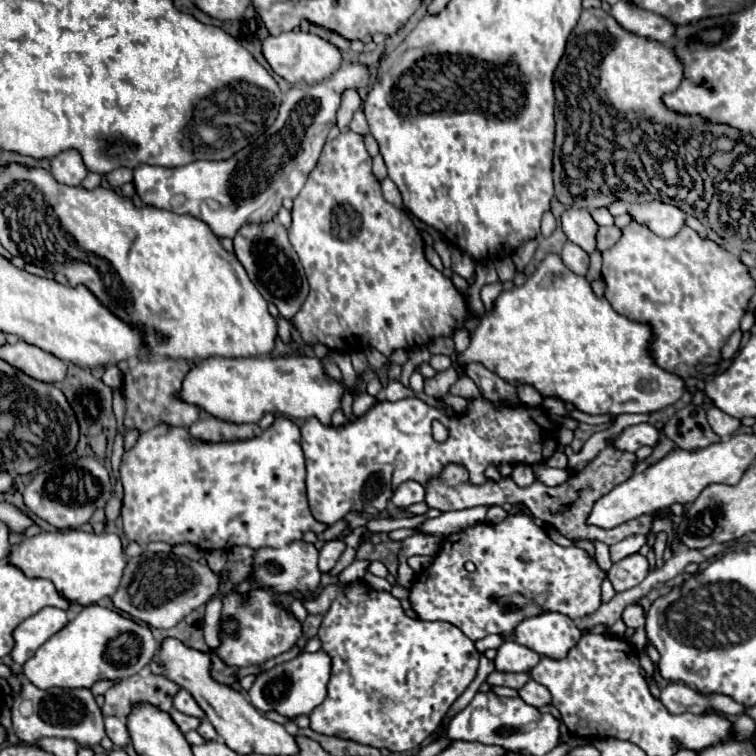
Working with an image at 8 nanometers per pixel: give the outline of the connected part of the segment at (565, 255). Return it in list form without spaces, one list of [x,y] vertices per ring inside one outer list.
[[[566,241],[564,249],[562,249],[562,259],[564,259],[564,265],[576,273],[576,275],[586,275],[588,271],[588,255],[582,247]]]

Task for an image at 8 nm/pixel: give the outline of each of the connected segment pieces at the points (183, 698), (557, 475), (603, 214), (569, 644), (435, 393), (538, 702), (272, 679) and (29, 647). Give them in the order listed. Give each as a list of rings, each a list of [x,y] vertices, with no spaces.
[[[180,691],[180,695],[176,695],[174,699],[174,707],[184,713],[184,715],[192,715],[192,717],[198,717],[198,719],[204,719],[204,711],[198,707],[198,703],[192,699],[192,695],[188,691]]]
[[[546,463],[532,465],[532,469],[534,469],[536,479],[538,479],[538,481],[542,481],[544,485],[548,485],[548,487],[564,485],[564,483],[570,479],[570,475],[568,475],[568,471],[566,471],[566,469],[552,469],[552,467],[548,467]]]
[[[598,207],[598,209],[590,209],[590,215],[594,217],[594,221],[598,223],[598,225],[612,225],[612,215],[610,215],[610,211],[606,209],[606,207]]]
[[[548,613],[536,619],[526,619],[516,627],[516,643],[536,651],[540,657],[554,661],[564,659],[580,641],[580,631],[574,621],[562,613]]]
[[[450,367],[448,371],[442,371],[442,373],[438,373],[436,377],[424,379],[424,393],[430,395],[430,397],[436,397],[436,399],[446,397],[450,385],[456,383],[456,379],[458,379],[458,375],[456,375],[456,371]]]
[[[530,679],[518,693],[520,693],[520,697],[522,697],[528,705],[532,705],[532,707],[536,707],[536,709],[546,707],[546,705],[552,705],[552,695],[550,695],[550,691],[548,691],[544,685],[540,685],[540,683],[532,681],[532,679]]]
[[[324,651],[318,653],[300,653],[298,657],[274,665],[272,669],[260,673],[248,691],[250,703],[266,713],[276,711],[286,717],[300,717],[310,715],[324,699],[326,699],[326,683],[330,679],[330,657]]]
[[[44,607],[36,615],[28,617],[14,631],[16,647],[12,651],[12,659],[18,665],[24,665],[42,643],[46,643],[52,635],[56,635],[66,625],[68,625],[66,611],[56,607]]]

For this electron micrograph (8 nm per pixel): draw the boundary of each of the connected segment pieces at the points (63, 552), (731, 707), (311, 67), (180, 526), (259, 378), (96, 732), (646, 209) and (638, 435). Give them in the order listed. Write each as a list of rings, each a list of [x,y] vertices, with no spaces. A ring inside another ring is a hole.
[[[80,529],[54,531],[26,537],[14,545],[6,557],[6,563],[22,569],[26,577],[42,577],[56,585],[56,591],[64,595],[66,601],[76,605],[94,605],[102,597],[114,595],[120,585],[122,571],[126,567],[122,545],[114,533],[86,533]]]
[[[668,683],[660,695],[662,705],[674,713],[706,713],[710,709],[720,711],[724,715],[742,715],[746,707],[726,695],[700,695],[696,689],[684,683]]]
[[[290,31],[290,33],[266,37],[262,41],[262,55],[266,57],[272,71],[282,79],[286,79],[290,85],[312,85],[312,83],[324,81],[342,65],[340,51],[332,43],[320,39],[318,35],[302,33],[302,31],[298,33]]]
[[[276,417],[272,427],[260,437],[234,443],[200,443],[192,439],[184,427],[154,427],[152,431],[140,435],[136,445],[124,453],[120,479],[124,487],[124,531],[128,541],[136,541],[140,545],[166,541],[168,545],[192,543],[202,551],[230,551],[230,547],[236,545],[260,549],[282,547],[284,543],[302,539],[306,531],[320,533],[326,529],[326,525],[316,521],[308,509],[300,431],[286,417]]]
[[[288,355],[278,359],[206,359],[186,373],[176,397],[228,423],[258,423],[264,413],[274,413],[296,419],[316,417],[320,423],[330,425],[332,413],[340,407],[342,393],[340,381],[324,375],[318,357]]]
[[[26,679],[22,681],[22,685],[24,685],[24,691],[22,695],[14,695],[16,701],[12,705],[12,729],[22,743],[36,745],[44,737],[58,737],[58,739],[74,739],[82,747],[100,745],[102,737],[106,735],[104,717],[90,691],[84,691],[84,689],[42,691],[38,687],[32,687],[32,683],[28,683]],[[24,701],[28,707],[32,707],[32,713],[28,717],[24,715]]]
[[[646,201],[630,205],[630,217],[636,223],[646,225],[660,237],[672,237],[684,225],[686,215],[676,205],[668,205],[662,201]]]
[[[640,423],[640,425],[632,425],[632,427],[626,427],[620,435],[616,435],[610,445],[620,449],[620,451],[628,451],[628,453],[634,453],[638,451],[642,445],[650,445],[654,447],[658,441],[658,429],[650,423]]]

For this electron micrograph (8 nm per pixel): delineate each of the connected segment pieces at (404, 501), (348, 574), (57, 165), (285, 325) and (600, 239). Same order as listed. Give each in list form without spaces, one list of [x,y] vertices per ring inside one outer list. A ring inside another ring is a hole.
[[[406,481],[402,483],[396,491],[394,491],[394,497],[392,497],[392,503],[396,507],[408,507],[412,503],[420,503],[424,501],[424,487],[416,481]]]
[[[354,561],[350,567],[346,567],[346,569],[340,571],[338,583],[340,585],[350,585],[350,583],[362,581],[362,577],[366,573],[366,567],[368,567],[368,561]]]
[[[64,151],[50,161],[50,173],[58,183],[78,187],[84,181],[88,171],[86,171],[78,151]]]
[[[281,316],[277,318],[277,323],[278,323],[277,324],[278,335],[286,345],[290,345],[291,332],[292,332],[293,326],[289,324],[289,322]]]
[[[598,227],[598,231],[596,231],[598,251],[606,251],[608,247],[612,247],[618,237],[620,237],[620,229],[616,229],[616,227]]]

